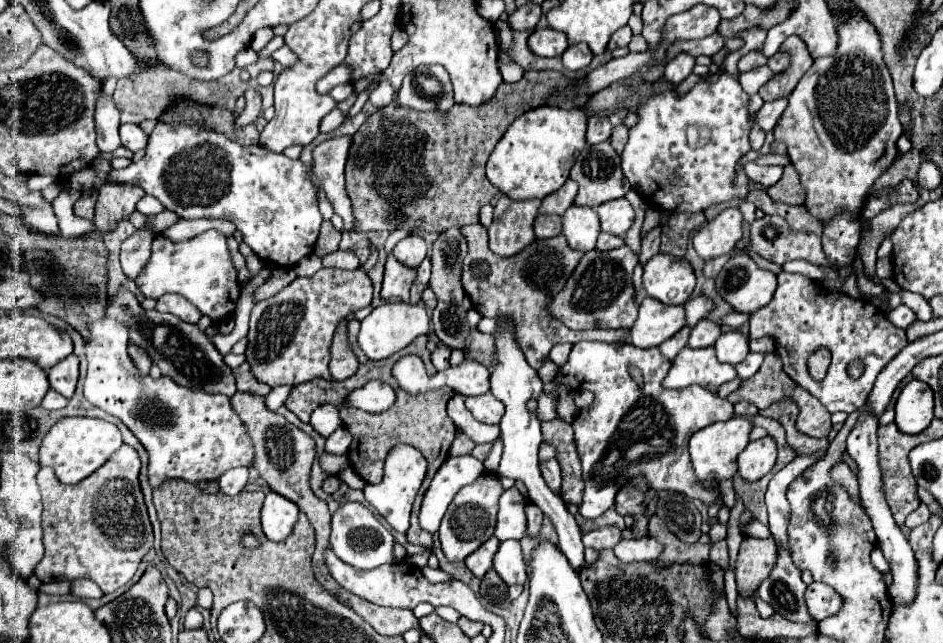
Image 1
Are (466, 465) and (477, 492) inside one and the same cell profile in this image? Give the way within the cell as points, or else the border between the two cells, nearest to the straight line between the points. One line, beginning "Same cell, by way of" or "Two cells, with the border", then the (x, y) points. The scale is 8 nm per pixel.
Two cells, with the border (438, 532), (443, 516), (449, 504), (457, 495), (457, 492), (461, 488), (472, 484), (486, 471)

